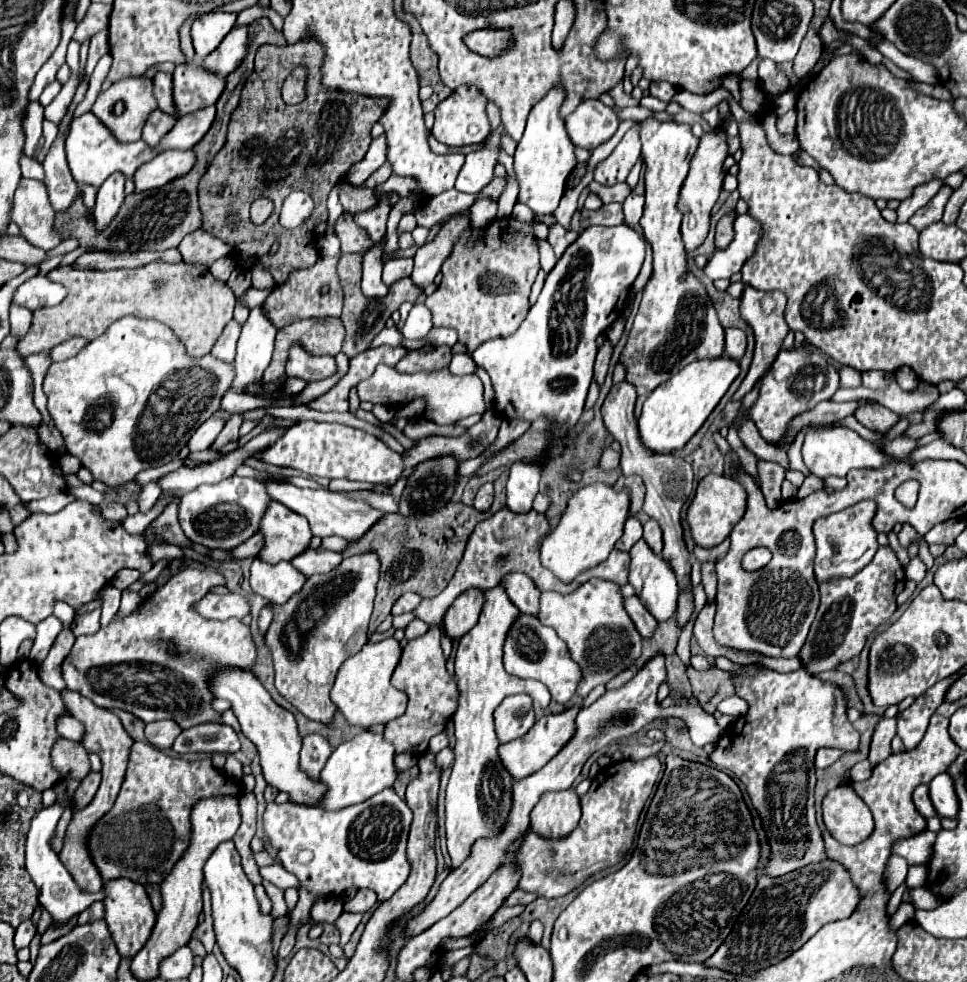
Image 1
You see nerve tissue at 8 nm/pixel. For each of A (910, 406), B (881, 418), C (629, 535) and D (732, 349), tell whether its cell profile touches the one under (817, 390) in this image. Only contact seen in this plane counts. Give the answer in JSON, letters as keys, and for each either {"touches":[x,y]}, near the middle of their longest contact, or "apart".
{"A":{"touches":[834,393]},"B":"apart","C":"apart","D":"apart"}

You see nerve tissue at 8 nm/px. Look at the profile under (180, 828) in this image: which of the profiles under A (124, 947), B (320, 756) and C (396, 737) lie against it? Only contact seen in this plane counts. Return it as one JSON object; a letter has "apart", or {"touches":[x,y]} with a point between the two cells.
{"A":{"touches":[127,878]},"B":"apart","C":"apart"}

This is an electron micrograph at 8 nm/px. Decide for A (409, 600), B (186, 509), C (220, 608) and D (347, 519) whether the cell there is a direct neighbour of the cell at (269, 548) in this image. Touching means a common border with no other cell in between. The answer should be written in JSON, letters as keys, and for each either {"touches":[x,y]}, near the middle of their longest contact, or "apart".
{"A":"apart","B":{"touches":[263,514]},"C":"apart","D":{"touches":[296,512]}}

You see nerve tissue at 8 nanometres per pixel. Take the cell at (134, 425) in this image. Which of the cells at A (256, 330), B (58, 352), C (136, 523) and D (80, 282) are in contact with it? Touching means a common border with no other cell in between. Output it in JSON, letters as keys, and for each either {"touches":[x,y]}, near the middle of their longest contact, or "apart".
{"A":{"touches":[233,375]},"B":{"touches":[72,356]},"C":"apart","D":{"touches":[159,322]}}

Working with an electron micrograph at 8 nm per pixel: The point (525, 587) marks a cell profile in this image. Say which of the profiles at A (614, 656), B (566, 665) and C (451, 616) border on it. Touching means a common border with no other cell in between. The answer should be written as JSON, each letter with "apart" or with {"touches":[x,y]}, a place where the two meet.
{"A":{"touches":[540,603]},"B":{"touches":[528,614]},"C":"apart"}

